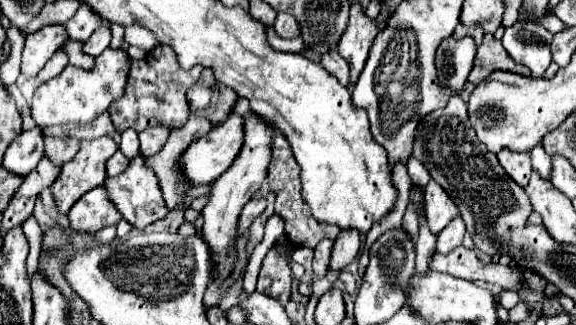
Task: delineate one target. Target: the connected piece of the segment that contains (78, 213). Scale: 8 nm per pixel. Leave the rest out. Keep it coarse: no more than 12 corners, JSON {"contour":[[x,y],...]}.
{"contour":[[102,186],[68,212],[70,230],[96,234],[118,224],[120,212]]}

